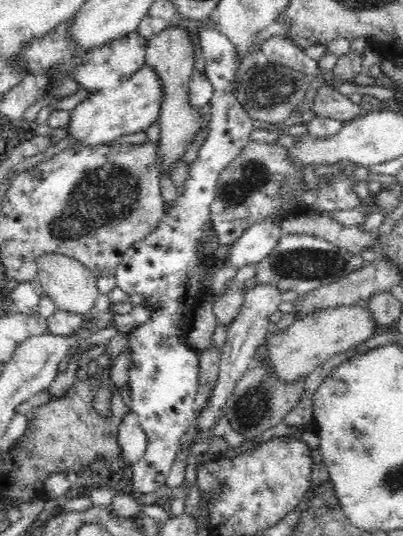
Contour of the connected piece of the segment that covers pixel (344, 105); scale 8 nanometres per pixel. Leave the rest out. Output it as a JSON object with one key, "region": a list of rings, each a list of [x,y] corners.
{"region":[[[322,82],[311,108],[317,117],[334,118],[343,123],[360,117],[366,109],[362,103],[355,104],[347,95],[325,82]]]}

